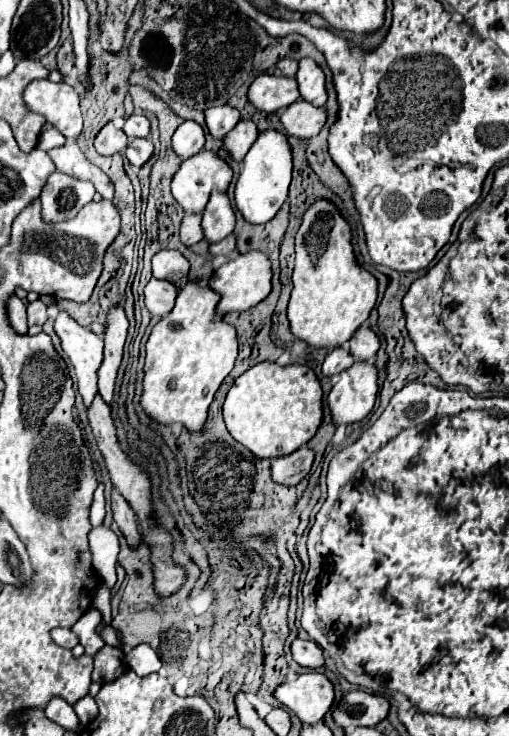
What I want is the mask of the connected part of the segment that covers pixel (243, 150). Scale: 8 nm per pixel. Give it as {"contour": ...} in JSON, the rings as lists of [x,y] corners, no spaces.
{"contour":[[[242,119],[226,137],[224,137],[224,143],[226,143],[226,149],[232,153],[232,157],[236,161],[242,161],[244,155],[248,153],[248,149],[252,147],[252,143],[256,141],[258,137],[258,127],[254,121],[250,119]]]}

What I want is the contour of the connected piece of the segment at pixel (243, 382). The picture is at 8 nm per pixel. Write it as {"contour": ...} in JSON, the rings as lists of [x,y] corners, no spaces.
{"contour":[[[262,361],[244,371],[224,401],[224,421],[230,435],[256,457],[282,457],[308,443],[324,419],[322,385],[308,365],[278,365]]]}

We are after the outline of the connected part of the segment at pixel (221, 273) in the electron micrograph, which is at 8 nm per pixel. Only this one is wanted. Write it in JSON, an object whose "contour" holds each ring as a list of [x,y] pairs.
{"contour":[[[250,251],[250,253],[242,253],[236,255],[234,259],[228,259],[224,265],[220,265],[212,279],[210,279],[210,287],[214,291],[220,293],[220,303],[216,307],[218,315],[226,315],[230,311],[246,311],[254,305],[258,305],[260,301],[264,301],[268,297],[268,293],[272,291],[272,267],[270,267],[270,259],[260,253],[260,251]]]}

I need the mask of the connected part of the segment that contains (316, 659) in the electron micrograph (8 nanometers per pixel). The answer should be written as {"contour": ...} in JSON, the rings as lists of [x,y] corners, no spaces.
{"contour":[[[296,639],[292,643],[292,657],[294,657],[294,661],[298,665],[308,667],[308,669],[320,669],[320,667],[324,667],[322,649],[320,649],[320,645],[316,645],[312,641]]]}

